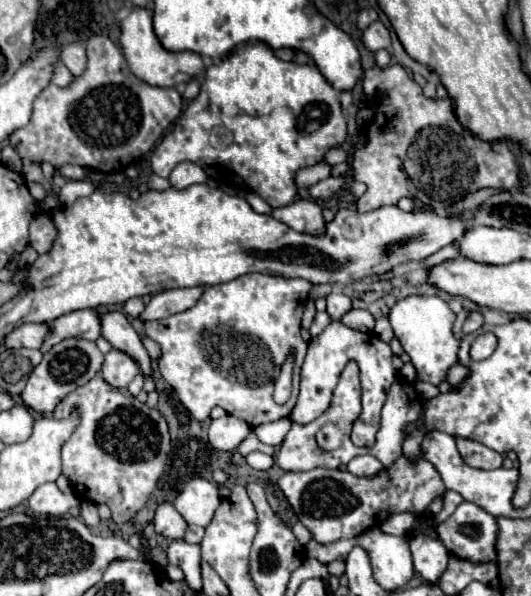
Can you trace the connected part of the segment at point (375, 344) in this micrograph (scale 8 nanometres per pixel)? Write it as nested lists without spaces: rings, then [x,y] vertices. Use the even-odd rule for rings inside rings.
[[[330,322],[322,334],[314,336],[308,342],[308,352],[306,352],[302,372],[300,372],[300,394],[298,394],[290,420],[296,424],[308,424],[316,420],[328,408],[332,390],[336,388],[338,378],[350,360],[354,360],[360,368],[362,388],[362,412],[360,418],[353,424],[350,437],[356,446],[372,446],[374,436],[380,428],[380,408],[384,406],[386,390],[390,388],[394,380],[398,380],[398,372],[392,366],[390,346],[382,342],[374,332],[358,332],[340,322]]]

